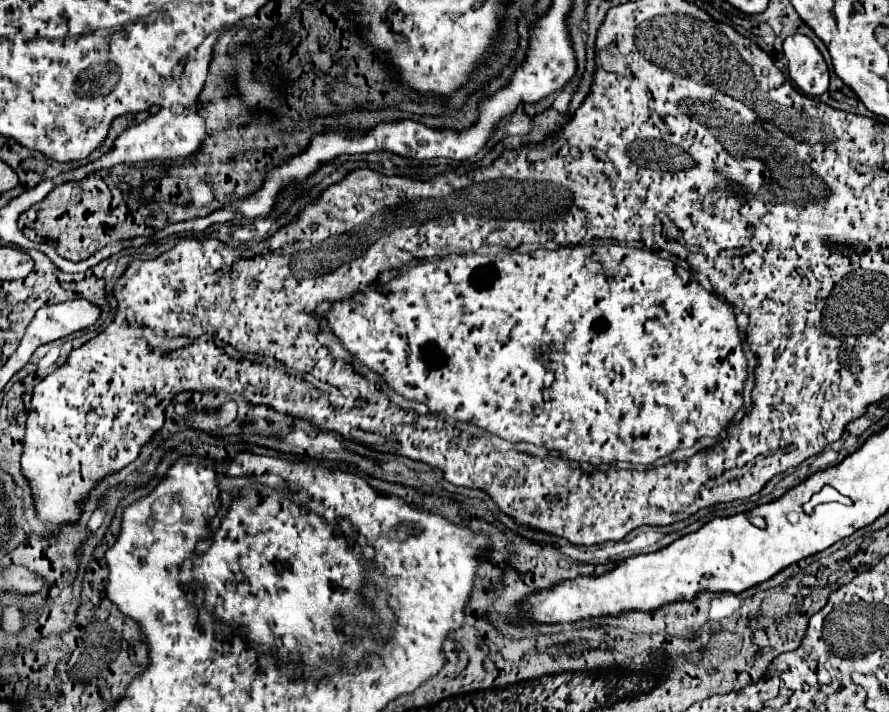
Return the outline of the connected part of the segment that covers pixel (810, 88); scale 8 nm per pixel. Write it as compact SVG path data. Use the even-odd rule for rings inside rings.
M794 34L783 42L783 54L788 60L788 74L794 84L808 96L828 92L830 72L814 42L808 36Z

